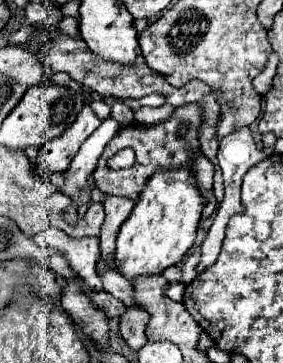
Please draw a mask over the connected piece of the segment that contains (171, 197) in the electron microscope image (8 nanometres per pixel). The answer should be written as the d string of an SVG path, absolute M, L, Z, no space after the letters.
M190 169L156 171L146 183L132 215L122 225L116 239L114 269L134 281L142 275L156 275L178 265L194 245L196 229L202 217L204 197L196 185L196 175Z

